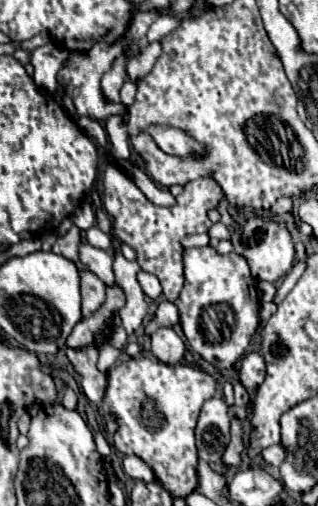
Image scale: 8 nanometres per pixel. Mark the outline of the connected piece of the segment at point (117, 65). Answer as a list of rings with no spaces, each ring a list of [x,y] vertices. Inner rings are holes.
[[[122,54],[118,56],[118,62],[114,62],[114,66],[108,70],[108,74],[102,76],[102,90],[104,90],[104,96],[112,102],[120,102],[120,88],[126,80],[126,62],[128,62],[130,54]]]

